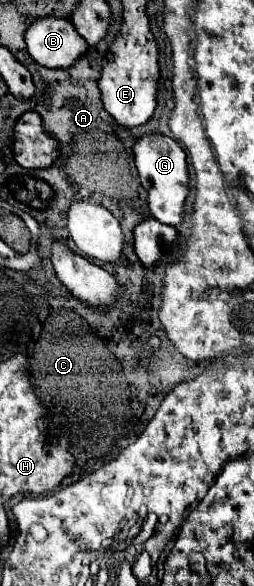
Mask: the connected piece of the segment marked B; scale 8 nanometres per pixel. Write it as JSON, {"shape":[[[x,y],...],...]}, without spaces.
{"shape":[[[49,16],[35,20],[27,28],[25,44],[37,64],[63,70],[71,68],[89,48],[69,20]]]}

